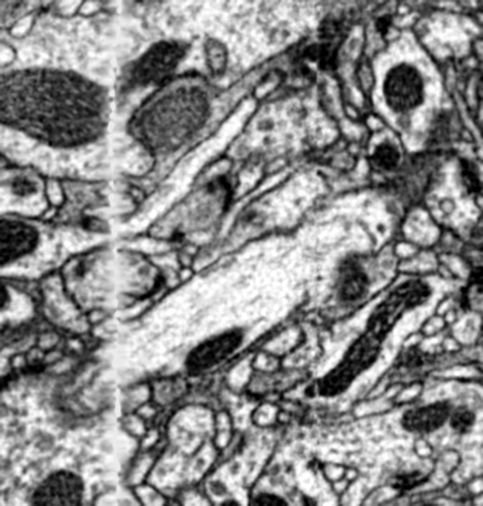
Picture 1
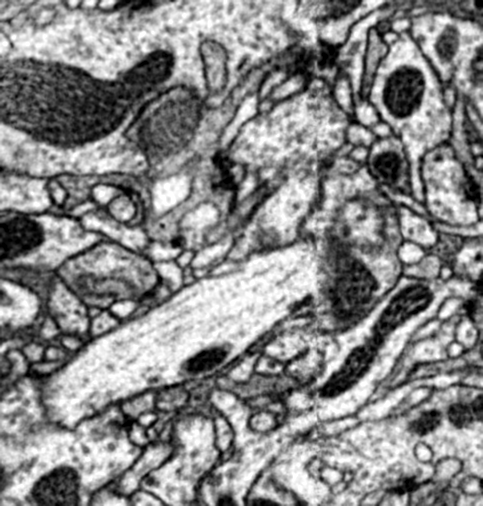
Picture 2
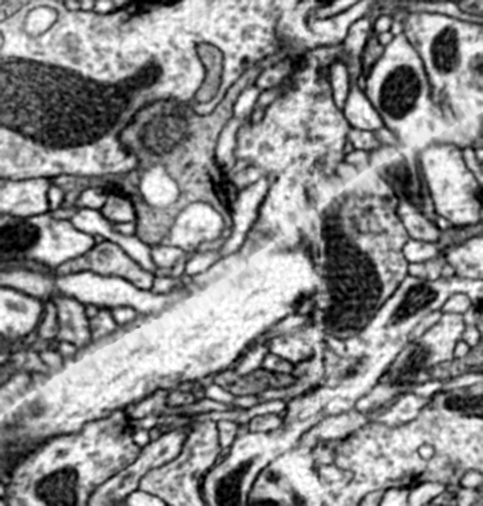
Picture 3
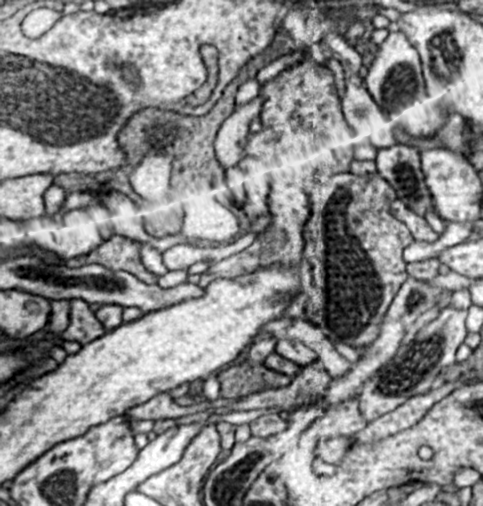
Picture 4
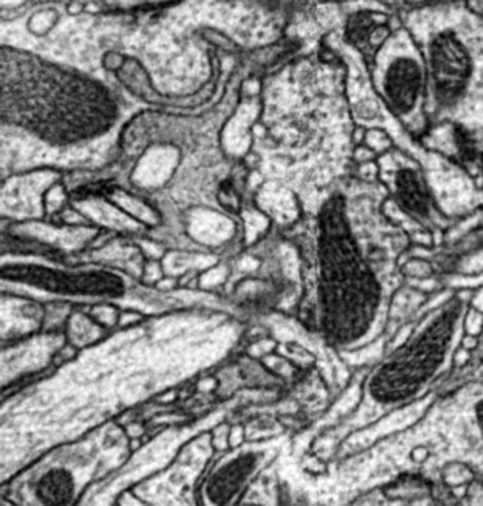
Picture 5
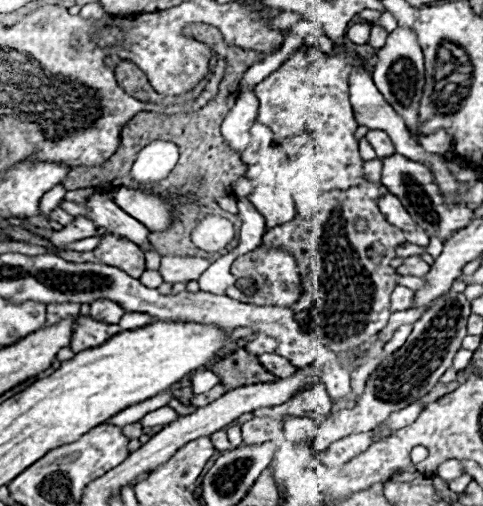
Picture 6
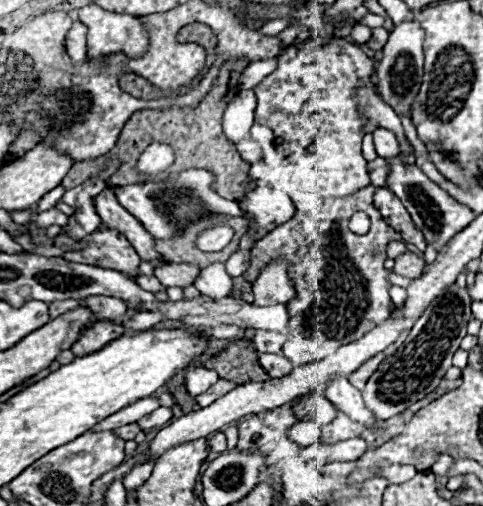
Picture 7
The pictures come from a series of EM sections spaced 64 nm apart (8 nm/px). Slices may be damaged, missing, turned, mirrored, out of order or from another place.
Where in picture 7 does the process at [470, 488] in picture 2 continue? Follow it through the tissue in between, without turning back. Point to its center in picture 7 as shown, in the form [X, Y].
[442, 463]

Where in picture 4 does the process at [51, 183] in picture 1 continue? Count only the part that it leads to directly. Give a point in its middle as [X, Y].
[54, 198]

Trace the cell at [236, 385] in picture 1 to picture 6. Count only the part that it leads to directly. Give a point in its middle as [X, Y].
[263, 344]

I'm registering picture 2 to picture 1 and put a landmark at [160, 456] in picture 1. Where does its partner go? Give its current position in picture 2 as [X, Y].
[160, 460]

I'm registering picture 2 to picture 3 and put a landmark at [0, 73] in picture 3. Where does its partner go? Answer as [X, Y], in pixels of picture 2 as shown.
[3, 71]

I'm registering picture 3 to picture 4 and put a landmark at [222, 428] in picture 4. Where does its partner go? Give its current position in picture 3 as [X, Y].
[222, 427]

